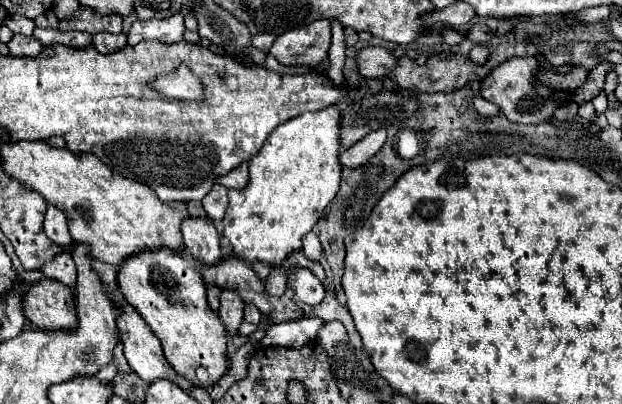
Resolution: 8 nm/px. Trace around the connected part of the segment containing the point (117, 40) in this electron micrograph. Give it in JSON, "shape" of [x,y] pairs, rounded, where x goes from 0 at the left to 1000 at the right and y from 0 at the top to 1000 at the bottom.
{"shape":[[[159,79],[150,89],[146,104],[162,134],[178,134],[195,124],[204,109],[204,89],[201,84],[175,84],[175,79]]]}

